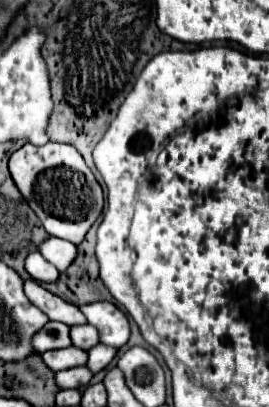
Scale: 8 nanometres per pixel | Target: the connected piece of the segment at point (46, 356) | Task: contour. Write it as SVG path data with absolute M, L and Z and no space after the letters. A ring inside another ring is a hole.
M66 347L66 349L56 349L56 351L46 351L42 353L42 359L46 367L52 371L62 371L78 365L86 365L86 351L78 347Z

